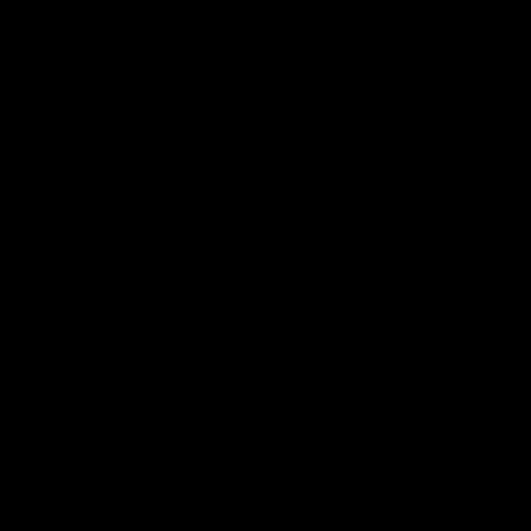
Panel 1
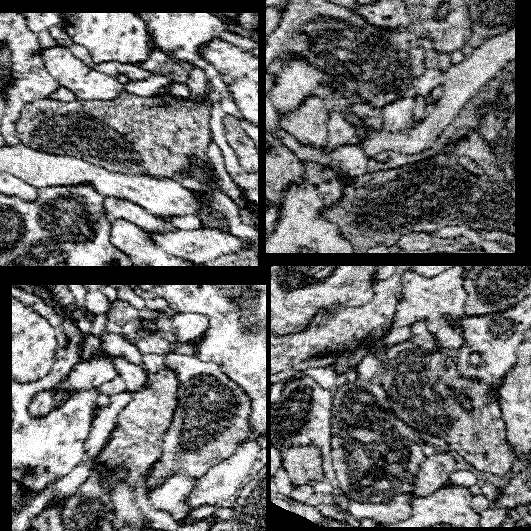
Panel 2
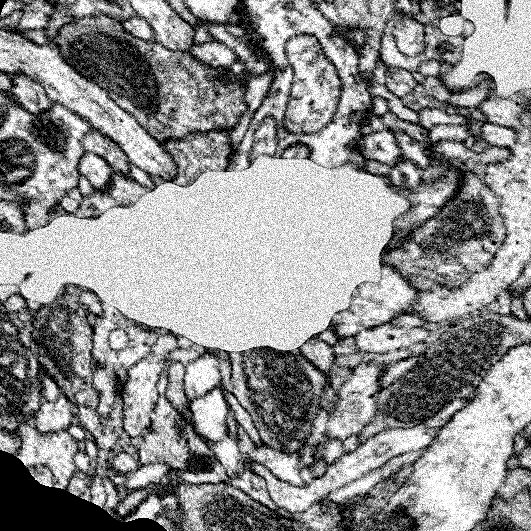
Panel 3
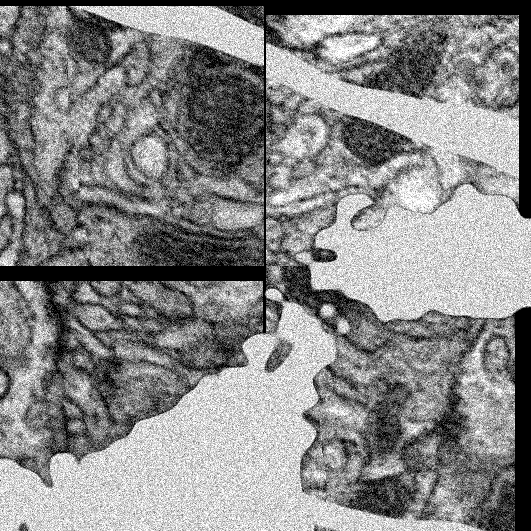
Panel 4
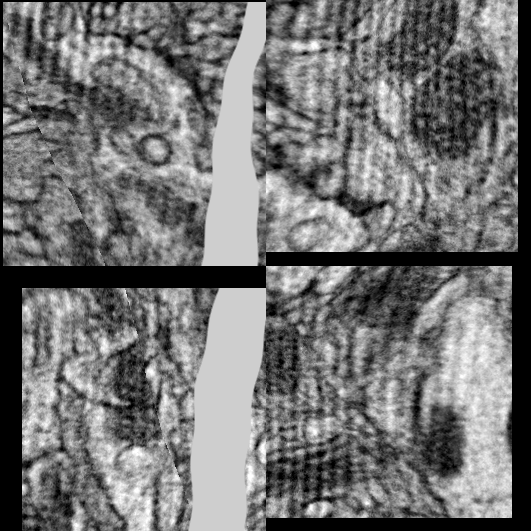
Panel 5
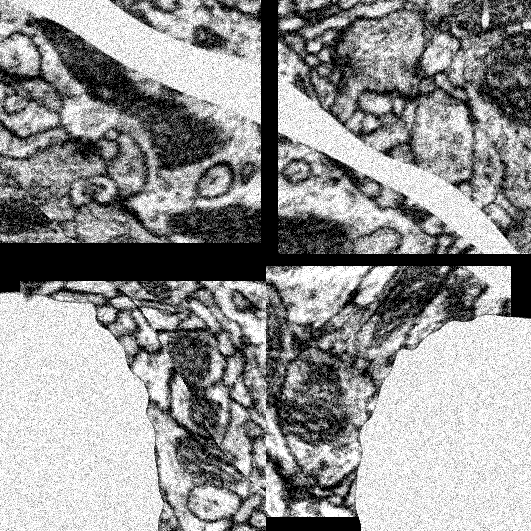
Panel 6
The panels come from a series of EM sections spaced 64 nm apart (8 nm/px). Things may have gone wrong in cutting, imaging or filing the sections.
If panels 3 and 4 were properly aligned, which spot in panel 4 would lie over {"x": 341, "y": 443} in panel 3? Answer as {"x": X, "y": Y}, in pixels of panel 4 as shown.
{"x": 297, "y": 160}

